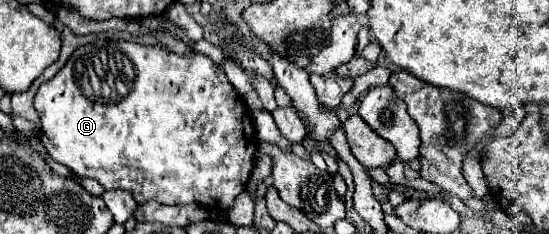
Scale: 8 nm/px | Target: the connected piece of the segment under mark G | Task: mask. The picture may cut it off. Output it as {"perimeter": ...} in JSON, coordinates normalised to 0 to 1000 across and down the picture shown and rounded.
{"perimeter":[[[179,171],[168,188],[157,188],[153,205],[142,205],[124,248],[117,291],[95,342],[87,342],[73,368],[73,385],[62,419],[62,453],[66,453],[66,479],[73,496],[73,598],[77,598],[80,632],[87,641],[87,658],[102,692],[124,709],[131,735],[138,735],[149,761],[179,769],[193,812],[204,812],[204,803],[237,812],[251,872],[262,872],[270,855],[284,855],[291,872],[295,863],[299,872],[364,863],[368,880],[393,880],[393,872],[415,863],[415,889],[419,889],[426,872],[430,838],[448,812],[448,761],[455,761],[463,658],[470,641],[470,590],[466,590],[466,556],[463,556],[463,530],[455,504],[455,470],[452,470],[444,419],[415,350],[412,316],[401,308],[397,274],[390,274],[379,239],[372,239],[364,222],[357,222],[350,239],[317,231],[317,256],[313,256],[302,197],[295,197],[295,188],[259,197],[259,188],[230,179],[230,171]]]}

